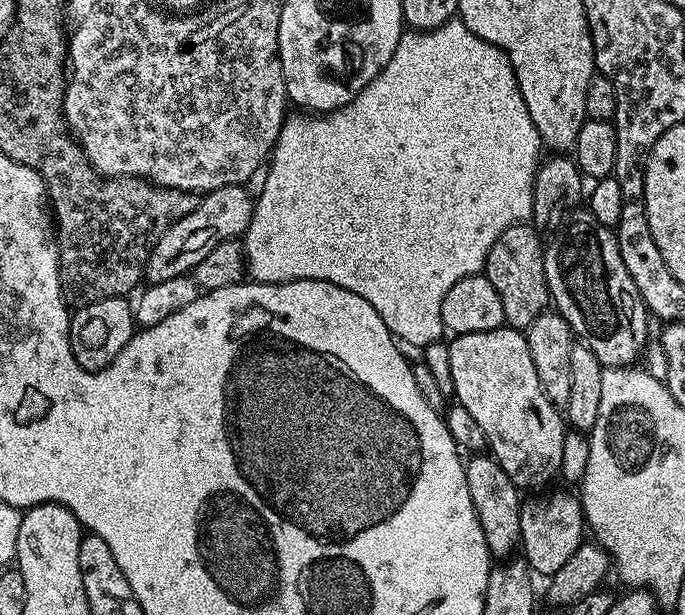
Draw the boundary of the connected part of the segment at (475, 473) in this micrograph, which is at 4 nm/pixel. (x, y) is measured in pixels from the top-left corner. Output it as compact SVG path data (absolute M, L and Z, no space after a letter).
M472 454L467 457L464 473L466 486L470 490L470 498L474 502L474 510L478 514L478 522L482 526L482 534L486 538L489 553L496 558L508 558L512 552L521 547L520 531L522 530L522 492L502 470L502 466L491 454Z

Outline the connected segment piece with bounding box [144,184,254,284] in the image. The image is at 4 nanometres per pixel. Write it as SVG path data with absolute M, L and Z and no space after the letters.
M232 184L205 193L195 210L168 228L166 234L157 242L148 264L144 267L147 283L166 282L170 278L191 273L192 269L198 266L198 262L208 257L220 242L241 237L252 221L254 207L253 197L246 191L248 190L243 185Z

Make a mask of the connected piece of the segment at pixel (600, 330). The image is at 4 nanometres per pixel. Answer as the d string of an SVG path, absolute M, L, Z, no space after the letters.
M591 218L571 220L547 241L544 250L544 277L548 283L548 295L555 311L566 318L573 333L587 344L605 369L616 370L621 367L620 356L636 356L643 350L648 340L650 313L638 294L638 286L634 286L634 278L630 278L630 270L626 270L626 262L622 262L615 231Z

